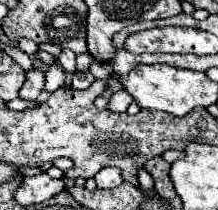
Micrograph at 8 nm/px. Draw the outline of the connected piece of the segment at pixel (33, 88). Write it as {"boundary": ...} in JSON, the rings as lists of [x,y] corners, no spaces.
{"boundary":[[[33,68],[27,72],[27,80],[19,92],[19,98],[35,100],[43,92],[43,86],[45,86],[45,70]]]}

